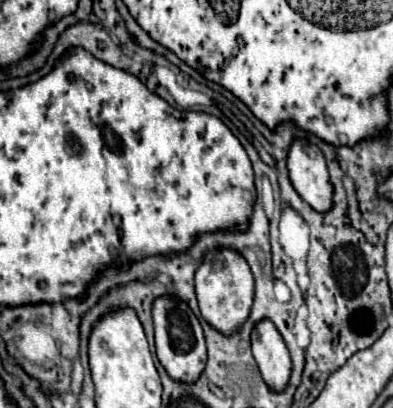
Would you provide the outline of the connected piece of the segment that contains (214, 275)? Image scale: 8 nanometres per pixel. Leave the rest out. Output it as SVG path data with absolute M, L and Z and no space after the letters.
M229 249L207 253L195 273L195 293L203 319L221 335L233 335L243 327L253 303L253 275L247 261Z

